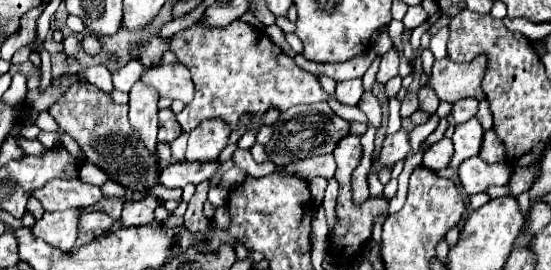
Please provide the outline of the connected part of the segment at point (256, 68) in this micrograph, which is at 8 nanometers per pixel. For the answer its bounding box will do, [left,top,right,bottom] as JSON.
[170,20,328,132]

